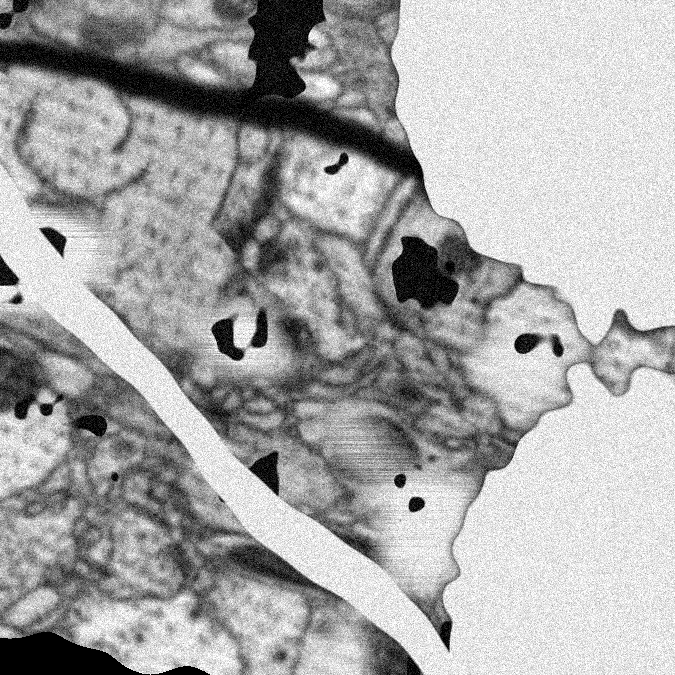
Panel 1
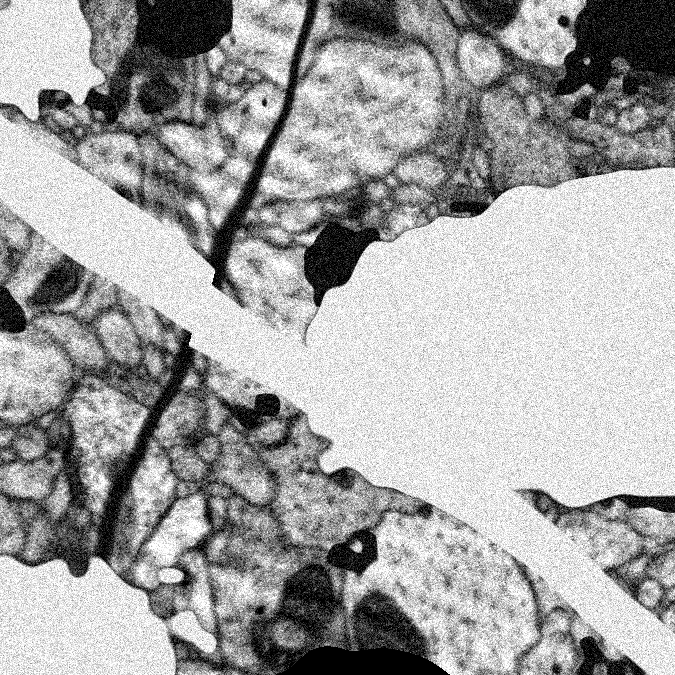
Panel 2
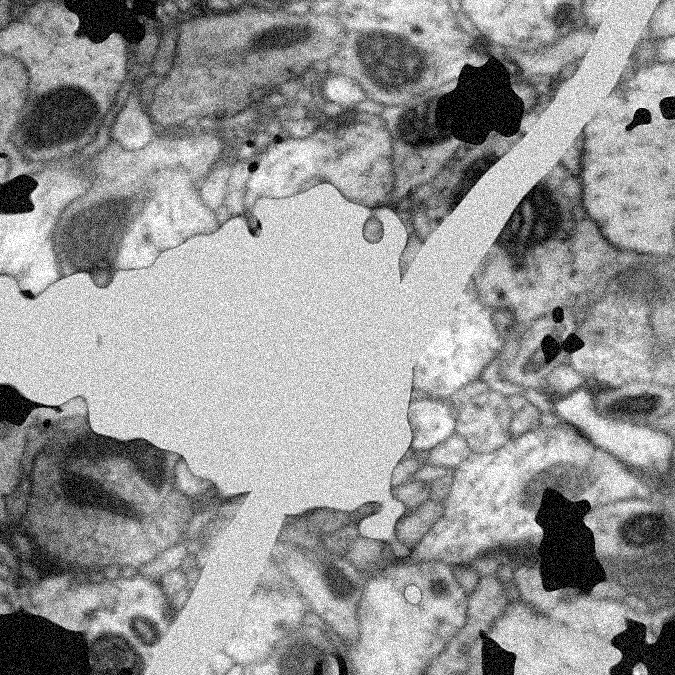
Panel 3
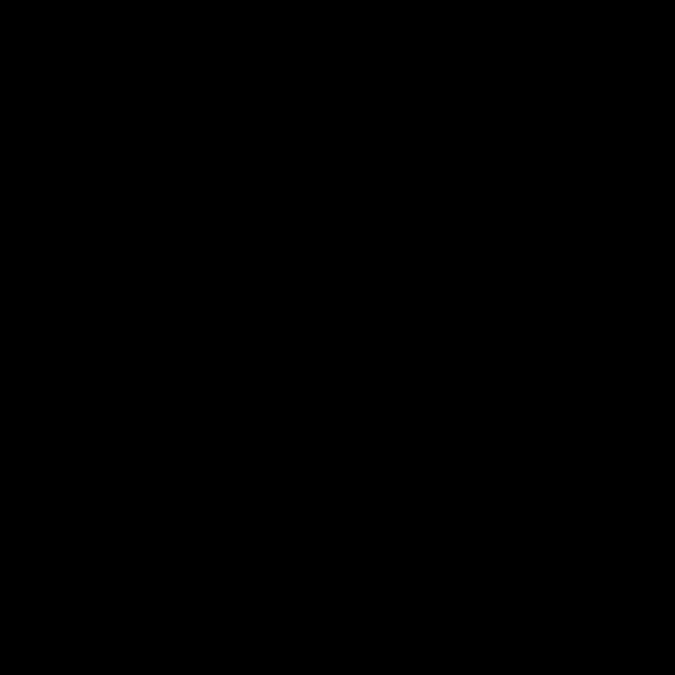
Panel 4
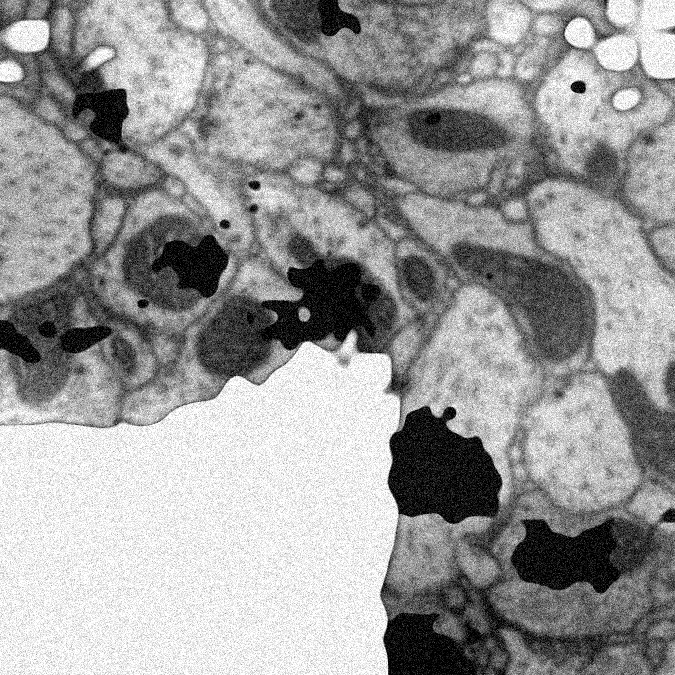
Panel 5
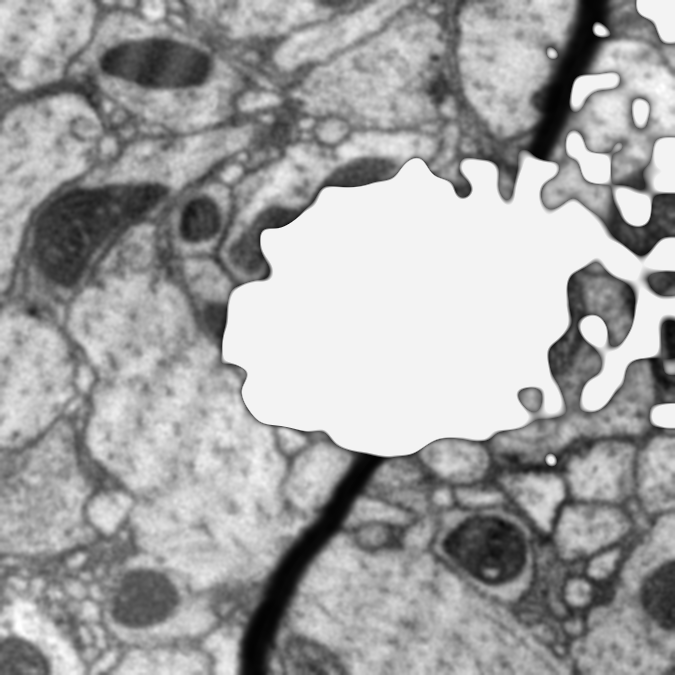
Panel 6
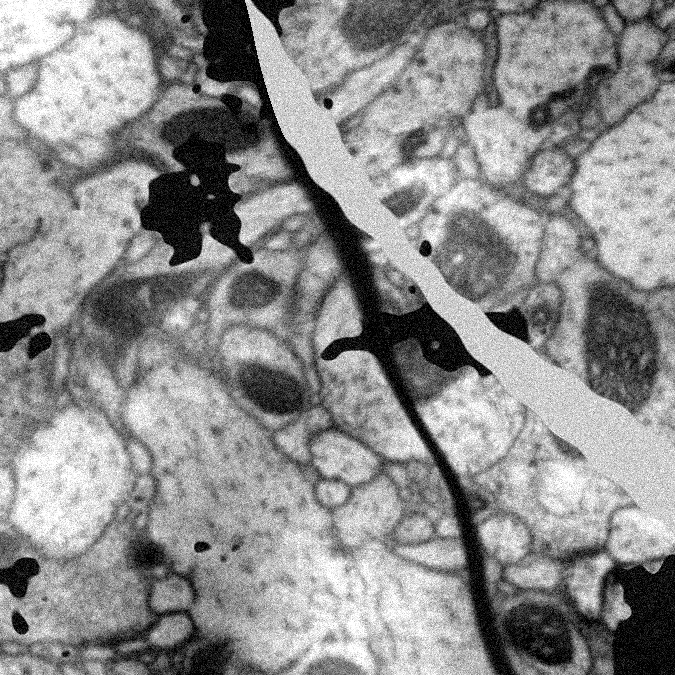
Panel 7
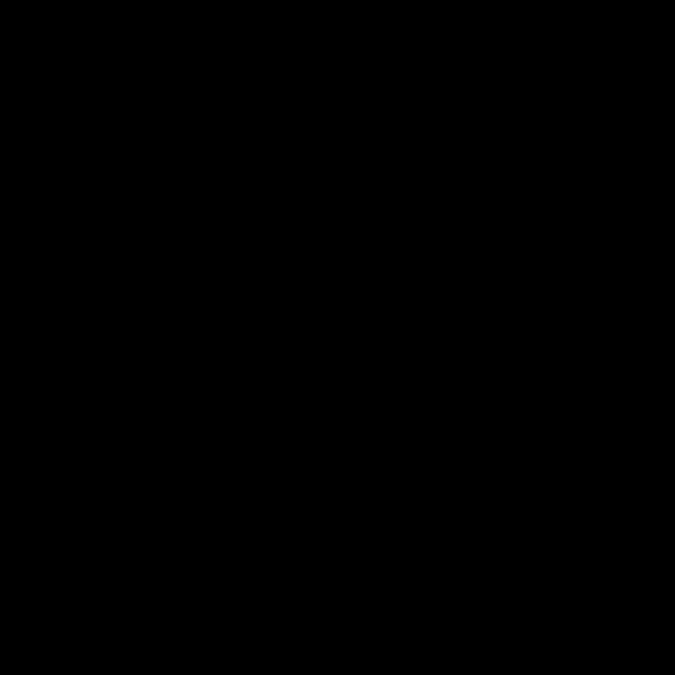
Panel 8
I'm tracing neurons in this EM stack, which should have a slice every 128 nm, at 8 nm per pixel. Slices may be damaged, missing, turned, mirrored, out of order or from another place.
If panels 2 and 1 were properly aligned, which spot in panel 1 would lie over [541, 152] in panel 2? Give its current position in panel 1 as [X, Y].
[155, 454]

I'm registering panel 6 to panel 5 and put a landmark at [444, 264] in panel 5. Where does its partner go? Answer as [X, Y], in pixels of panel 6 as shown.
[175, 201]

